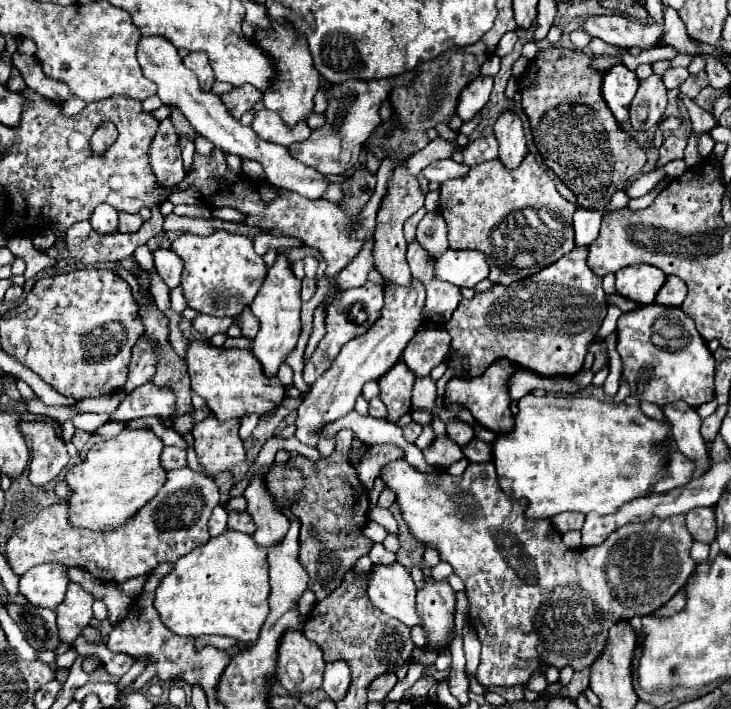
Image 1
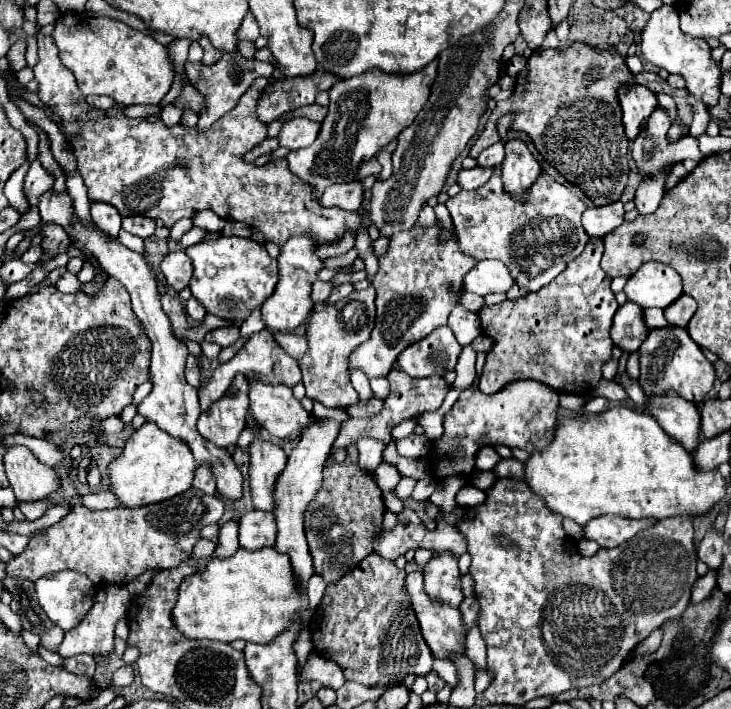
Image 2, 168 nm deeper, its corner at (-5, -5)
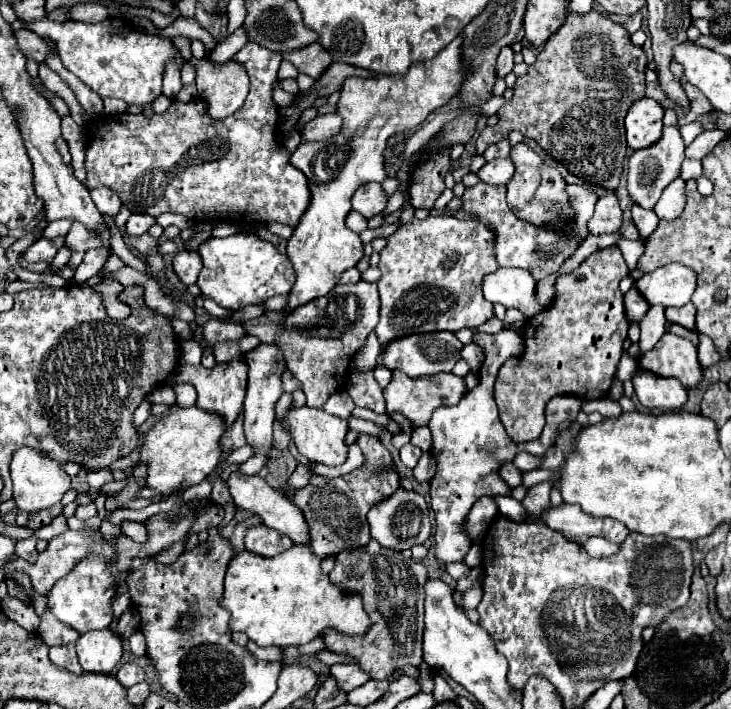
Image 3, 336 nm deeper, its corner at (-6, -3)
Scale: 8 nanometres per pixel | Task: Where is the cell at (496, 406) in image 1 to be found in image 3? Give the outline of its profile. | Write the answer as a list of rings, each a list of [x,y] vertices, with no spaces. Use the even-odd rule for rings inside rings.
[[[500,330],[498,334],[476,334],[474,342],[484,350],[484,362],[478,370],[478,386],[470,390],[460,404],[438,408],[428,424],[434,446],[432,456],[438,462],[436,476],[430,482],[432,510],[436,514],[436,536],[434,550],[440,564],[460,562],[468,554],[472,540],[464,532],[464,520],[474,506],[474,502],[482,496],[510,496],[510,486],[500,478],[500,468],[506,462],[512,462],[518,452],[530,452],[544,456],[550,446],[554,446],[558,436],[558,424],[566,420],[574,420],[582,408],[582,400],[576,396],[556,396],[548,402],[546,408],[546,426],[542,436],[528,444],[514,444],[510,436],[504,432],[504,426],[498,418],[498,408],[494,402],[494,376],[498,368],[504,366],[508,358],[516,358],[524,352],[524,340],[512,330]]]

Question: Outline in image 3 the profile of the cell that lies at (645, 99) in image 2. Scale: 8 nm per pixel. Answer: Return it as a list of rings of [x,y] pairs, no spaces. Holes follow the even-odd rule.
[[[642,98],[632,104],[626,114],[626,138],[634,150],[656,144],[662,136],[662,106],[652,98]]]

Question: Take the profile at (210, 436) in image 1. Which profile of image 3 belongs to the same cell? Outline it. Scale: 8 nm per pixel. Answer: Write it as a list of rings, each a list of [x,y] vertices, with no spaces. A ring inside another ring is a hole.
[[[230,360],[224,364],[216,364],[210,370],[204,366],[182,364],[178,368],[178,372],[168,380],[168,384],[172,386],[172,384],[180,384],[180,382],[190,382],[198,392],[196,406],[202,410],[208,410],[208,412],[218,412],[220,416],[224,416],[226,424],[230,426],[242,410],[242,402],[244,402],[244,394],[246,394],[246,376],[248,376],[248,366],[244,364],[244,360]]]

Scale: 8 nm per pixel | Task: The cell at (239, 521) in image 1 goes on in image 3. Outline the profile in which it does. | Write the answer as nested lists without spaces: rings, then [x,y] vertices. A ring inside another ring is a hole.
[[[264,524],[252,526],[246,532],[246,550],[254,552],[258,556],[276,556],[282,554],[284,550],[292,548],[292,540],[286,536],[280,536],[280,532],[264,528]]]

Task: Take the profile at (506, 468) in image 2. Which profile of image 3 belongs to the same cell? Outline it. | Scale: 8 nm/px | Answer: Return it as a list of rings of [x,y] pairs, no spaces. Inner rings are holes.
[[[530,470],[530,472],[524,472],[524,486],[526,488],[532,488],[534,484],[540,484],[544,480],[548,482],[556,482],[560,478],[560,470]]]

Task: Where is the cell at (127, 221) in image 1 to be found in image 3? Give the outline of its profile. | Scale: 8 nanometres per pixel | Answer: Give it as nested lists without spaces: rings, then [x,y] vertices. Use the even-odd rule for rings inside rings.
[[[132,214],[126,222],[126,234],[130,236],[140,236],[144,234],[152,224],[156,224],[156,220],[152,216],[146,216],[146,214]]]

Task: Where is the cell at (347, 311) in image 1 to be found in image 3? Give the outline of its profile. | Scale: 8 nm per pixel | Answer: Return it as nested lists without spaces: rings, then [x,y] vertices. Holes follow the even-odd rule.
[[[360,280],[358,284],[336,286],[328,296],[302,304],[286,314],[282,322],[284,332],[278,338],[278,344],[280,350],[284,352],[288,370],[304,384],[304,394],[308,398],[306,406],[322,408],[330,394],[338,390],[338,386],[346,380],[352,356],[356,354],[358,348],[364,346],[368,334],[376,328],[378,318],[380,318],[378,286],[364,280]],[[348,294],[354,294],[358,304],[354,322],[346,322],[346,318],[342,318],[342,308],[338,308],[340,298],[346,298]]]

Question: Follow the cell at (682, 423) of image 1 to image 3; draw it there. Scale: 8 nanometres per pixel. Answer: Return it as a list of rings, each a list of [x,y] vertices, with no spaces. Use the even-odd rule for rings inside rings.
[[[638,368],[632,384],[640,404],[646,408],[680,410],[686,404],[686,388],[676,378],[662,378]]]

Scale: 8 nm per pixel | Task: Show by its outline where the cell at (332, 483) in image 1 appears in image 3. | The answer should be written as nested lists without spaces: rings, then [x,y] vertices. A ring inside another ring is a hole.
[[[362,434],[358,438],[358,444],[362,446],[362,452],[366,456],[366,464],[346,476],[340,478],[322,478],[312,476],[310,482],[304,488],[298,488],[292,496],[292,502],[298,504],[304,512],[304,518],[308,520],[310,532],[312,532],[312,544],[310,548],[316,552],[316,556],[326,558],[330,554],[338,554],[344,548],[352,546],[364,546],[370,540],[370,528],[366,522],[366,514],[372,506],[382,502],[384,498],[392,496],[400,488],[400,480],[394,472],[388,474],[374,474],[372,470],[378,466],[390,464],[390,452],[384,448],[384,444],[376,436]]]

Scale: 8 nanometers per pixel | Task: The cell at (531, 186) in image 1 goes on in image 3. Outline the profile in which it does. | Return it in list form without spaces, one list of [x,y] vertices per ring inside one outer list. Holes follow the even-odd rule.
[[[478,182],[476,186],[466,188],[464,192],[464,204],[462,210],[476,214],[488,228],[492,228],[496,236],[496,260],[500,266],[516,266],[532,272],[536,280],[542,280],[550,274],[554,274],[568,256],[576,252],[576,248],[582,244],[582,240],[588,236],[586,222],[590,220],[594,206],[598,202],[598,194],[592,188],[584,186],[568,186],[566,188],[570,194],[572,208],[576,210],[576,222],[572,222],[570,230],[566,232],[556,232],[550,228],[536,228],[524,220],[518,220],[514,212],[506,204],[506,188],[504,186],[490,186],[484,182]]]

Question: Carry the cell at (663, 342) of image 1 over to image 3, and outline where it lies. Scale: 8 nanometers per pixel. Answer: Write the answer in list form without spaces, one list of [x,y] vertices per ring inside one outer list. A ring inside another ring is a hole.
[[[666,332],[658,344],[644,352],[638,360],[640,368],[650,370],[658,376],[674,376],[684,388],[694,388],[702,380],[702,366],[694,344],[682,336]]]

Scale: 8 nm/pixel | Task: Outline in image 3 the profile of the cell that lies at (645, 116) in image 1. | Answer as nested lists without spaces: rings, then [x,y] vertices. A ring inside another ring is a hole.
[[[664,126],[664,136],[652,146],[652,148],[644,148],[644,150],[636,150],[630,156],[630,164],[628,164],[628,194],[634,200],[634,204],[646,208],[646,210],[654,210],[660,194],[664,192],[664,188],[676,180],[680,176],[680,164],[684,160],[684,142],[682,136],[678,132],[678,128],[672,126]]]

